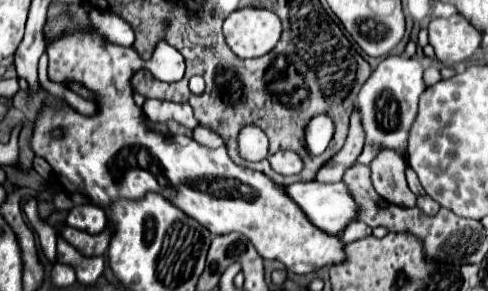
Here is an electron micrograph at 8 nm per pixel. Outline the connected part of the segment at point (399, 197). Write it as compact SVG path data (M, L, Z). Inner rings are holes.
M383 147L375 155L369 167L371 167L373 187L383 199L391 201L393 205L403 205L403 207L415 205L417 197L407 187L405 161L397 151Z

